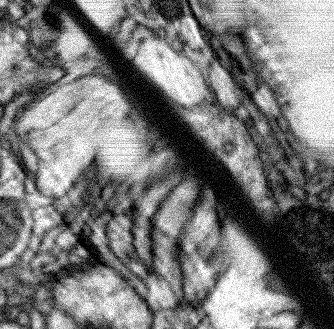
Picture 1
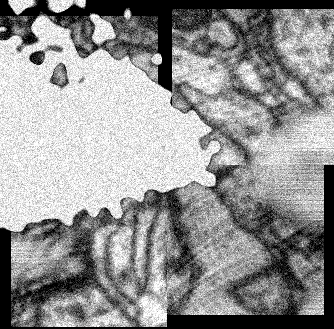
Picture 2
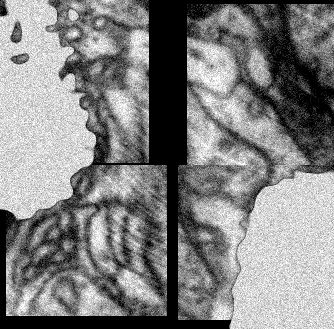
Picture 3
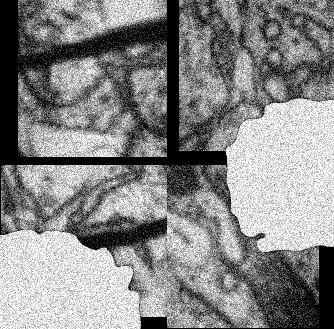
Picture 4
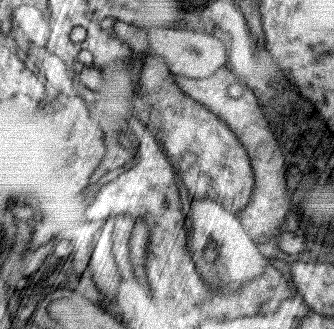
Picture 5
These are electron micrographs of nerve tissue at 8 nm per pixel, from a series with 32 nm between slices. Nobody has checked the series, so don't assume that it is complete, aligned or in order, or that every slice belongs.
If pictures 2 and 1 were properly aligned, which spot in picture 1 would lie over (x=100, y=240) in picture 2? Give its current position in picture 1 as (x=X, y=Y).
(x=98, y=229)

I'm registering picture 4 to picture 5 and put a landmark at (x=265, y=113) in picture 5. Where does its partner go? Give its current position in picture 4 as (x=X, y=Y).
(x=260, y=302)

